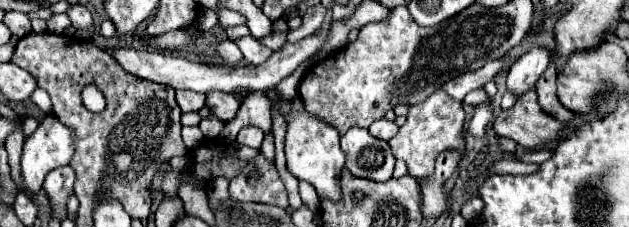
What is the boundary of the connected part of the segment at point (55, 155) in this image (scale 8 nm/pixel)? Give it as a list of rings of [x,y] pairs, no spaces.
[[[49,114],[37,128],[35,134],[25,138],[23,154],[21,154],[21,176],[23,176],[23,192],[27,196],[35,196],[41,186],[47,172],[51,172],[57,166],[67,166],[75,152],[75,132],[61,124],[53,114]]]

